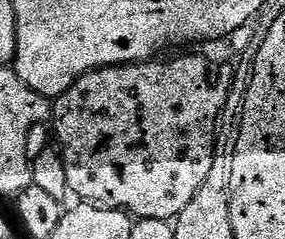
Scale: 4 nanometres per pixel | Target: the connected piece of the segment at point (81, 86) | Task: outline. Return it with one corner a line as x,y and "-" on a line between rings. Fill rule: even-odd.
173,57
170,61
154,59
138,61
135,65
107,65
83,75
51,105
51,126
57,132
56,144
63,163
67,167
67,187
72,196
91,205
106,205
108,209
123,209
134,218
163,219
172,222
195,199
195,191
203,187
204,179
210,174
213,157
216,155
218,121
225,106
226,94
209,82
209,65
201,57

